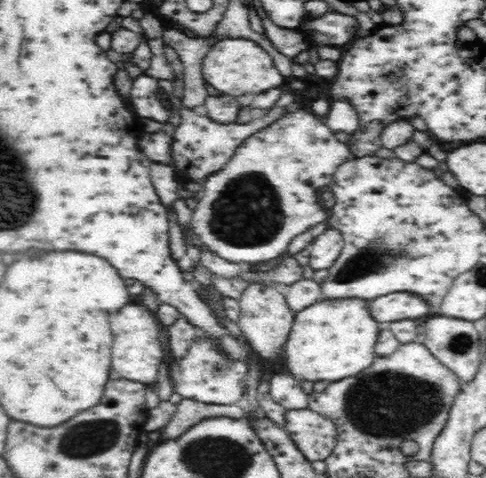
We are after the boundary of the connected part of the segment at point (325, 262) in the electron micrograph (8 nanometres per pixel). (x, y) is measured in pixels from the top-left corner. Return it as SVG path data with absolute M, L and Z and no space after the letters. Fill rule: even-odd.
M325 225L315 241L307 246L311 254L308 265L313 270L329 269L340 256L344 245L342 231L335 226Z

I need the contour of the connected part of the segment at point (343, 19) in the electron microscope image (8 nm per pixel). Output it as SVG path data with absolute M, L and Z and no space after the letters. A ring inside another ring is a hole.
M326 14L316 20L310 20L306 28L312 28L316 32L316 42L318 44L332 44L332 46L342 46L346 44L358 30L358 22L352 16L343 14Z

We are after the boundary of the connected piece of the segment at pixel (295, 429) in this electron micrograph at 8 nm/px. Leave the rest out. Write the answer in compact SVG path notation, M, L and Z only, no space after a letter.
M308 408L286 409L279 427L310 462L326 460L338 444L336 423Z

